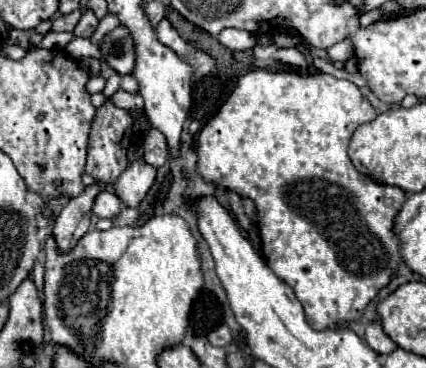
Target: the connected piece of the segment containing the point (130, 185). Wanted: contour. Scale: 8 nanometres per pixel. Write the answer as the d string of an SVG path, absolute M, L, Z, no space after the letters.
M135 160L127 166L127 170L115 180L113 192L115 196L129 208L137 208L145 194L149 192L151 184L155 182L157 170L149 166L145 160Z

